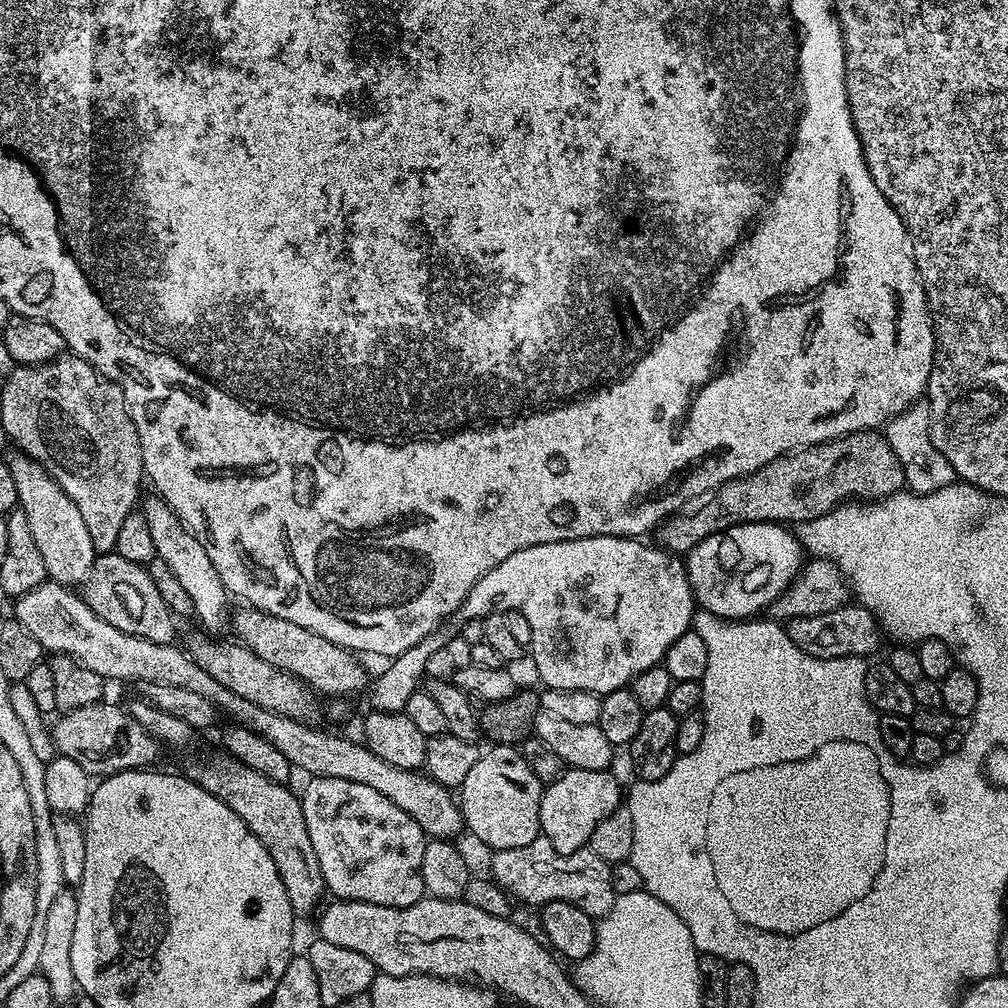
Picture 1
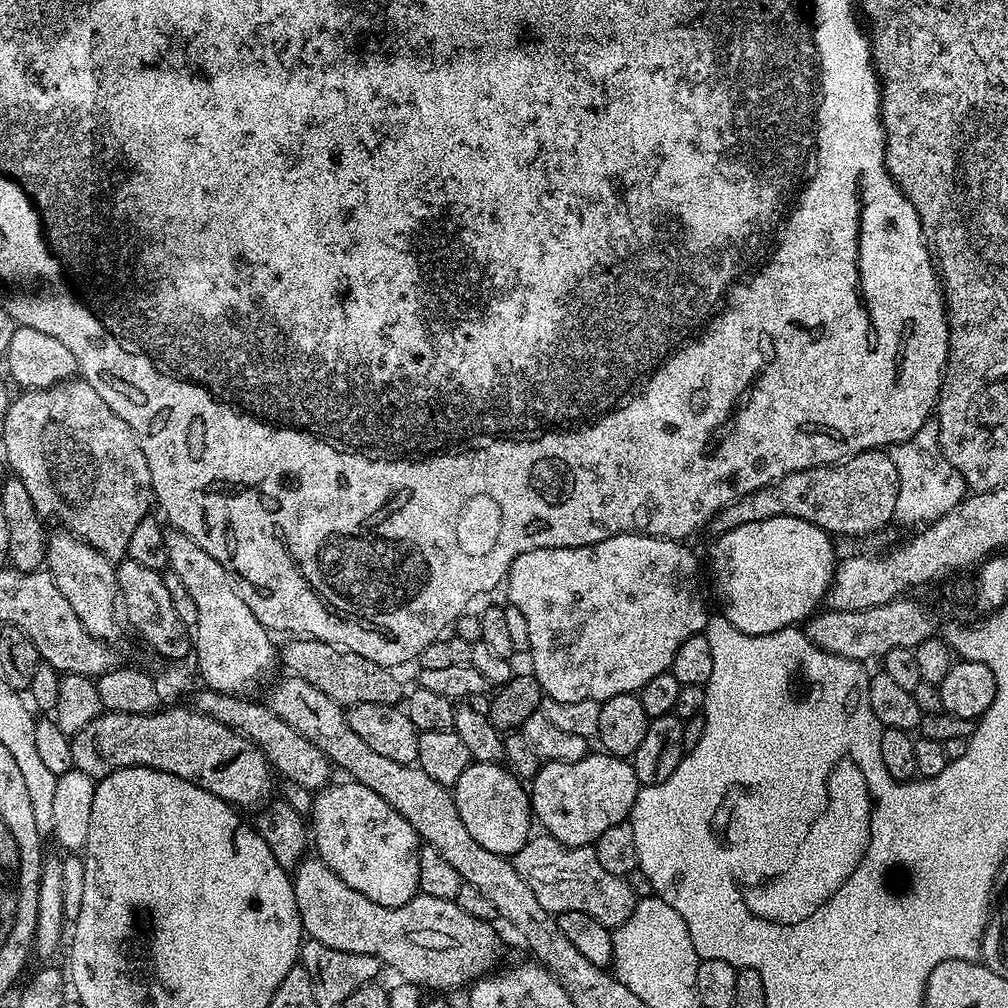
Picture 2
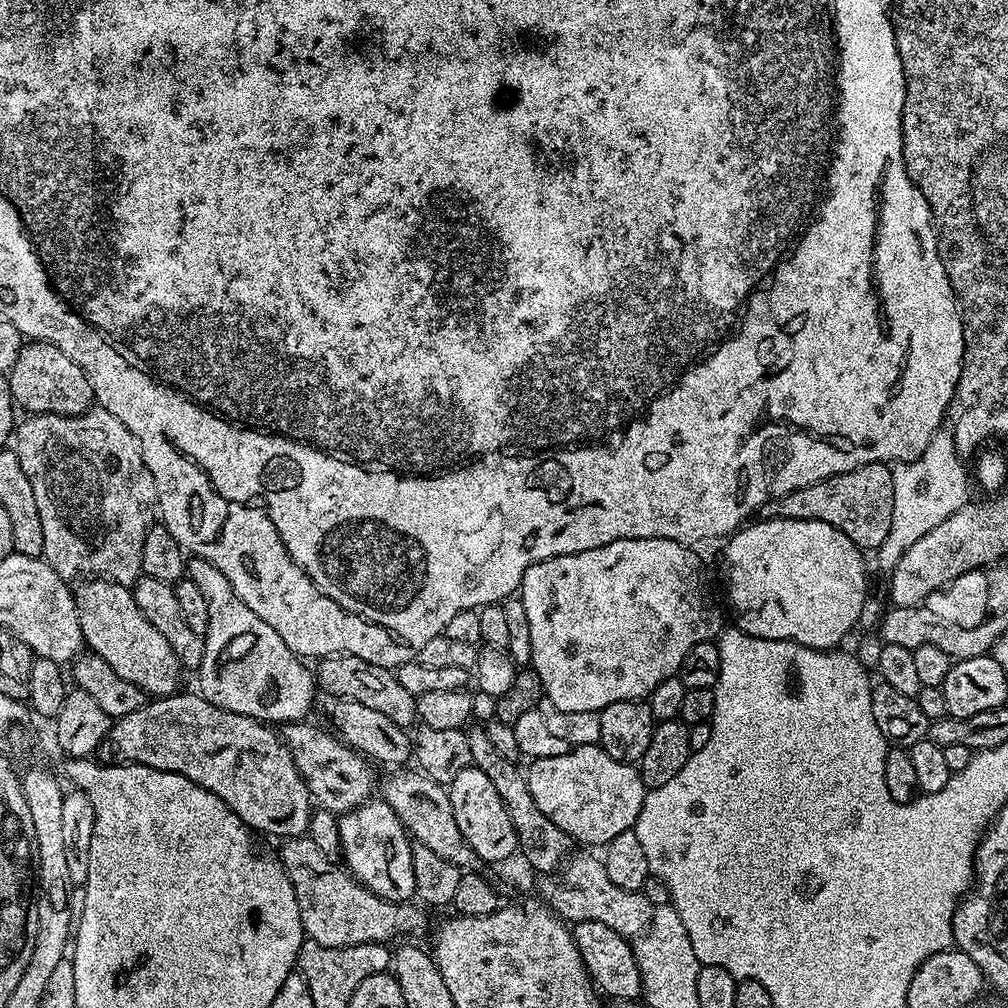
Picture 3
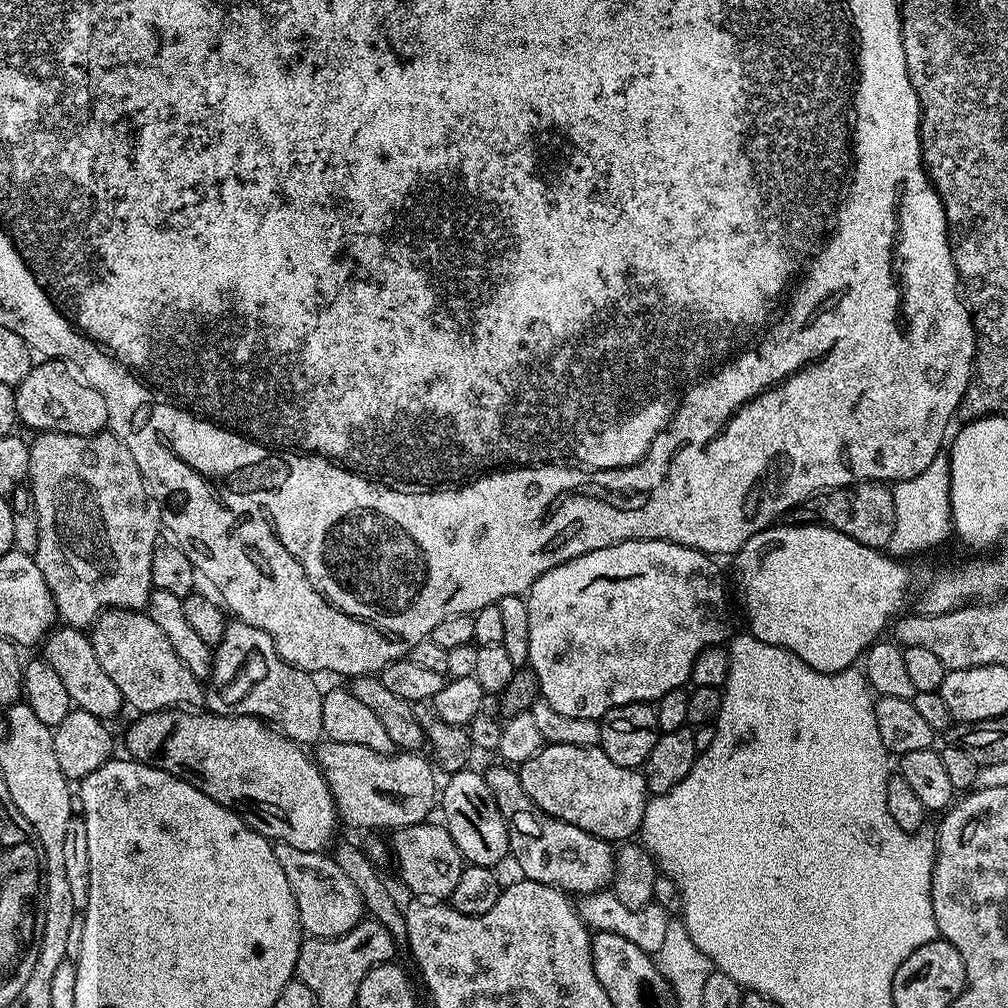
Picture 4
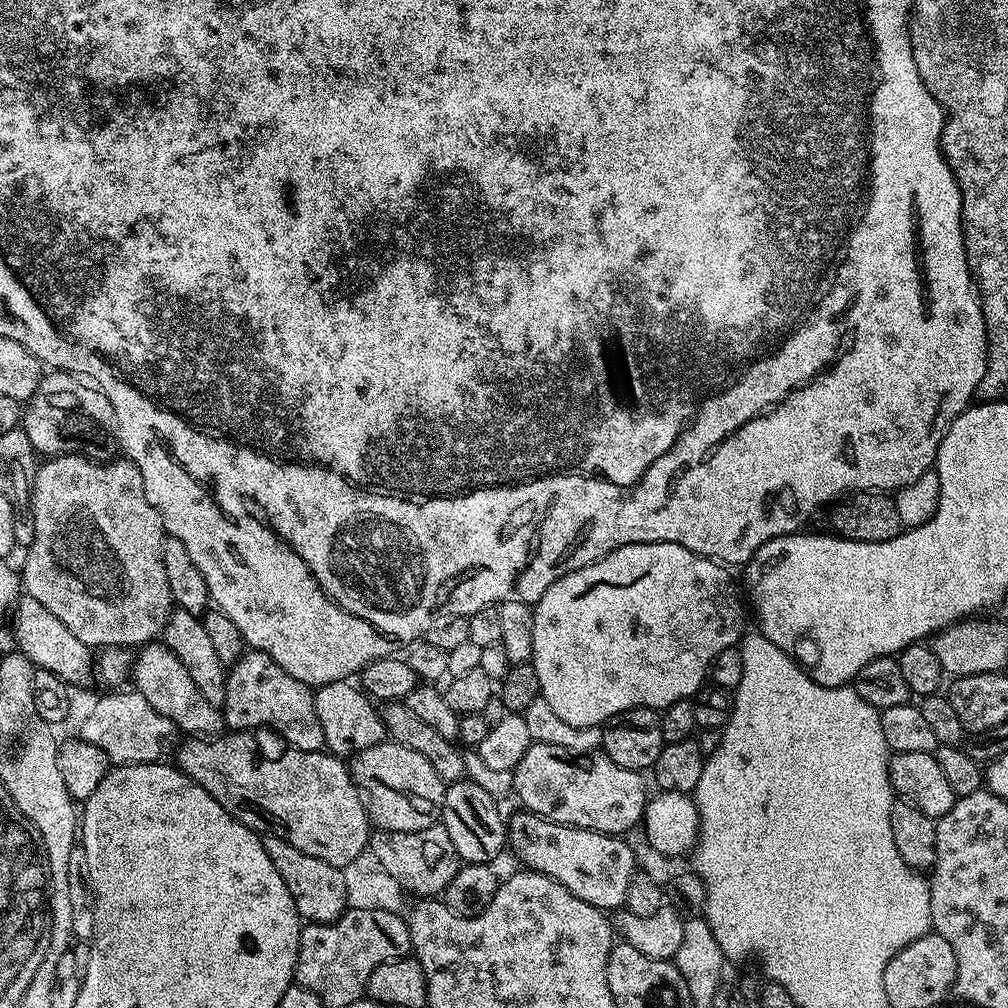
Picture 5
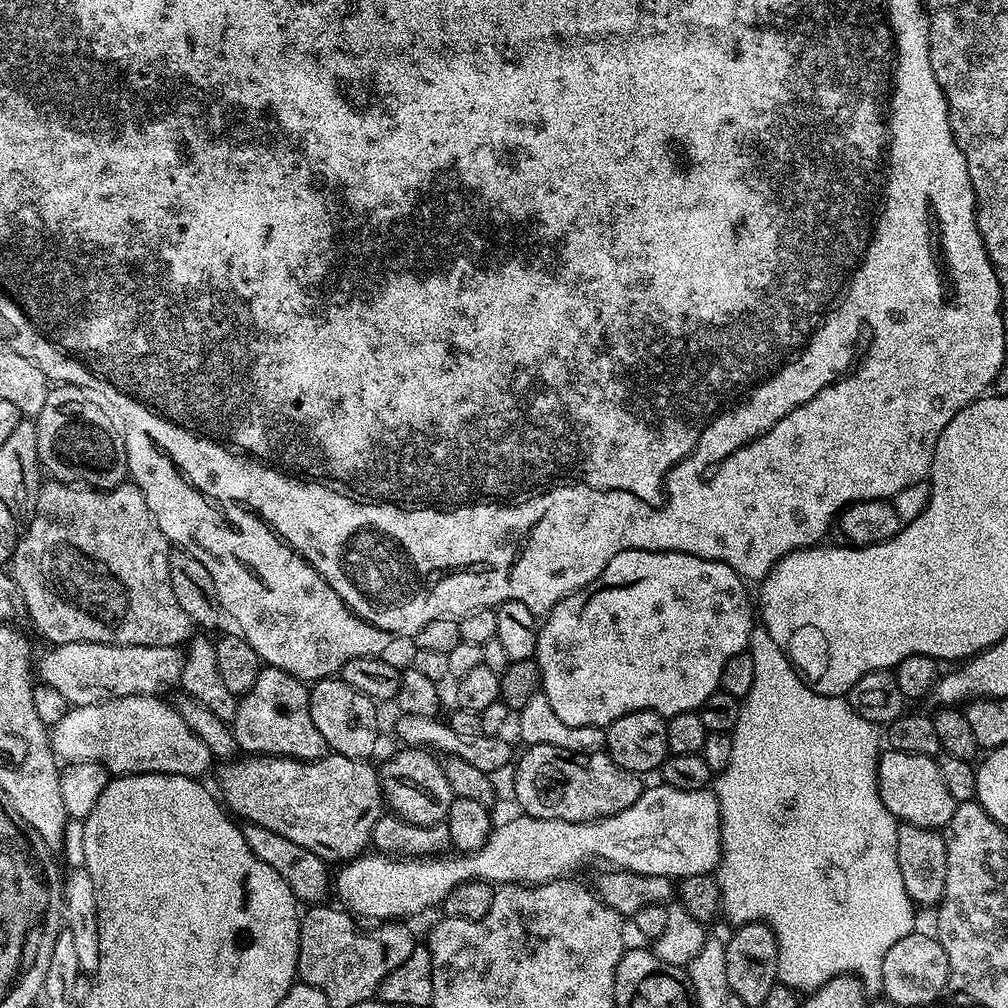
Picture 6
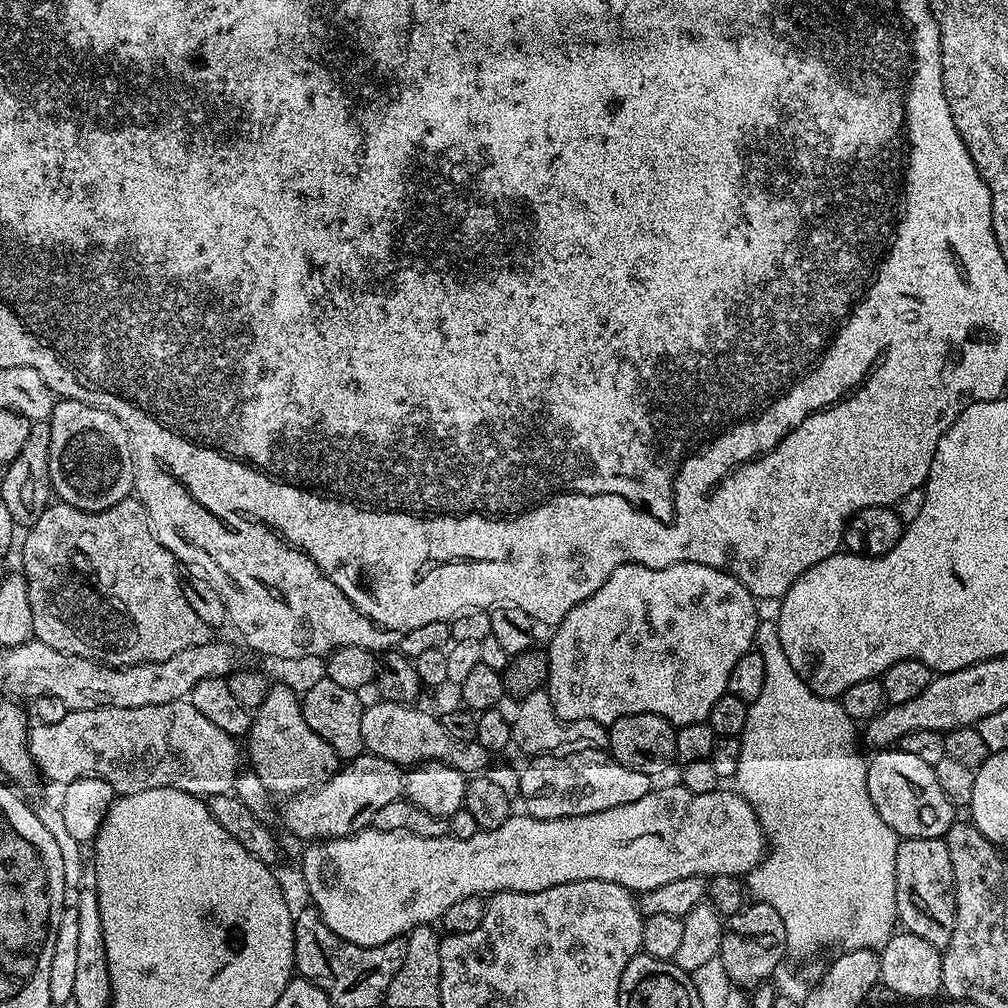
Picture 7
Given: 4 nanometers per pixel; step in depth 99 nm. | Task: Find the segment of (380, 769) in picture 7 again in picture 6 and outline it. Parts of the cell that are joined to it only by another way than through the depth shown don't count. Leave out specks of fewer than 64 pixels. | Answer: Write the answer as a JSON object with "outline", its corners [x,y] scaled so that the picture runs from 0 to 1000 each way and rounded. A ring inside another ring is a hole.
{"outline":[[[246,748],[217,761],[217,789],[227,807],[288,831],[322,855],[344,855],[358,848],[366,840],[369,820],[383,798],[374,759],[365,754],[332,748],[323,748],[318,754]]]}

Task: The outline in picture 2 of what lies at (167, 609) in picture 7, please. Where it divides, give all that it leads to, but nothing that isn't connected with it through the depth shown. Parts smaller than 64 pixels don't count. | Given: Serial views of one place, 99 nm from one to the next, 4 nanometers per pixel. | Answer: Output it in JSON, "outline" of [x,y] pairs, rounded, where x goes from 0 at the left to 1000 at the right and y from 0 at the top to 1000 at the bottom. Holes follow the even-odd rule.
{"outline":[[[72,375],[49,385],[29,385],[11,398],[2,418],[4,452],[11,471],[26,482],[34,502],[45,517],[57,516],[61,525],[73,529],[97,546],[106,556],[118,558],[127,550],[129,533],[137,518],[152,503],[149,462],[141,450],[135,429],[81,375]]]}

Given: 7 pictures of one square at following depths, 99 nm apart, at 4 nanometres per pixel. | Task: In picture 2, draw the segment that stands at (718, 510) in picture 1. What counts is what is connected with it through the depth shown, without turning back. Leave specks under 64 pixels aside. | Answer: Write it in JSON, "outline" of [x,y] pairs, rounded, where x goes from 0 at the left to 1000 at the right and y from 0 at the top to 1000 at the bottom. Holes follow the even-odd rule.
{"outline":[[[877,446],[852,448],[830,460],[816,460],[811,464],[801,464],[795,468],[784,470],[780,474],[770,476],[767,480],[753,484],[750,488],[740,490],[729,496],[727,500],[720,501],[715,508],[711,508],[704,517],[707,529],[723,528],[732,522],[740,522],[740,518],[760,518],[760,514],[796,514],[815,527],[832,532],[865,532],[873,528],[881,519],[886,519],[888,513],[888,498],[891,496],[892,476],[887,458],[882,449]]]}

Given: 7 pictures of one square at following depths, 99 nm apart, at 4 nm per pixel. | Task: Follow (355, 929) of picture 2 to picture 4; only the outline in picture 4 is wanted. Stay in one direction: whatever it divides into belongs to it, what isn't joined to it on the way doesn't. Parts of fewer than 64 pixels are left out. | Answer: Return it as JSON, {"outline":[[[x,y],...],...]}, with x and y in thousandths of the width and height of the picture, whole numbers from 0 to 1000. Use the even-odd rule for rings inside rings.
{"outline":[[[277,835],[271,836],[270,842],[272,851],[276,851],[276,859],[280,859],[284,867],[284,875],[288,875],[288,883],[292,883],[298,919],[307,930],[314,933],[335,931],[357,917],[363,905],[361,893],[355,887],[355,879],[339,867],[328,848],[292,843],[292,839]]]}

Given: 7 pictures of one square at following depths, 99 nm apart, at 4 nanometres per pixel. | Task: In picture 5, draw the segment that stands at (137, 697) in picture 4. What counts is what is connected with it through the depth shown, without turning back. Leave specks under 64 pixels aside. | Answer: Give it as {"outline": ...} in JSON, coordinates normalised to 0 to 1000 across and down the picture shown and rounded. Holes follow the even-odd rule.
{"outline":[[[152,637],[142,640],[134,648],[129,675],[134,686],[139,687],[141,692],[145,692],[145,696],[149,696],[149,700],[153,700],[153,704],[157,704],[157,708],[161,708],[161,712],[169,712],[171,719],[178,725],[180,722],[181,725],[187,726],[183,728],[188,731],[213,732],[223,725],[221,705],[208,700],[208,696],[204,696],[204,692],[200,692],[200,688],[196,688],[196,681],[192,681],[192,673],[188,673],[188,669],[185,669],[185,661],[181,661],[181,657],[177,657],[175,650],[163,638]]]}

